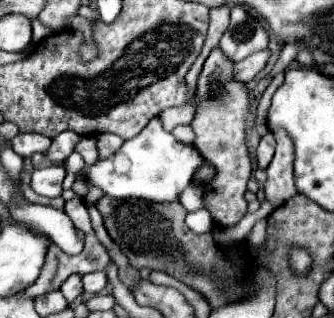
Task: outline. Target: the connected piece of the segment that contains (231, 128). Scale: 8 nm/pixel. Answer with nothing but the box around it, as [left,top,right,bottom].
[191,48,251,226]

